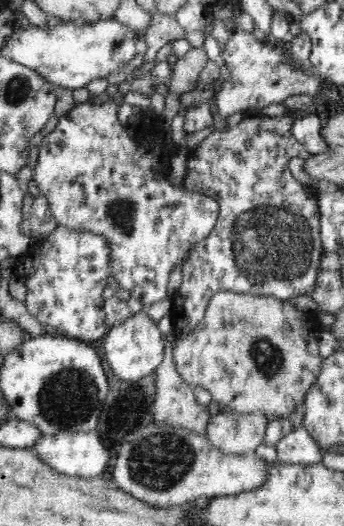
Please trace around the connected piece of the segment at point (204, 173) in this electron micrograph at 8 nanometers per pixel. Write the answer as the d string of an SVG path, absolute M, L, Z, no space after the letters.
M291 114L282 117L251 117L242 119L237 125L226 127L222 131L213 131L209 136L200 141L200 144L187 156L185 176L183 178L183 187L185 192L201 193L201 196L209 197L209 200L217 201L218 216L213 230L203 239L198 239L189 246L186 251L185 259L182 262L183 282L179 286L179 290L173 294L173 307L170 316L174 330L177 334L194 330L203 318L206 307L210 299L218 293L224 291L237 292L241 294L251 294L261 297L274 297L281 301L293 301L299 295L309 295L314 288L317 272L320 270L320 258L324 253L321 239L319 238L319 209L313 197L313 191L309 187L299 183L289 168L288 162L293 156L305 159L309 155L308 150L297 142L297 139L291 134L291 124L293 124Z

